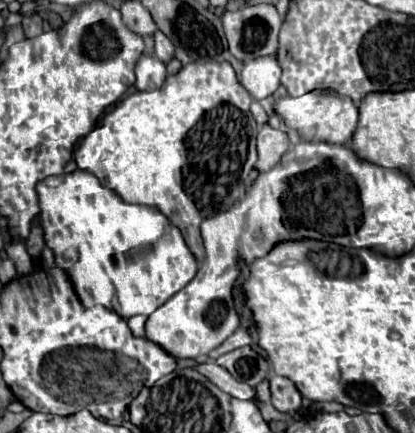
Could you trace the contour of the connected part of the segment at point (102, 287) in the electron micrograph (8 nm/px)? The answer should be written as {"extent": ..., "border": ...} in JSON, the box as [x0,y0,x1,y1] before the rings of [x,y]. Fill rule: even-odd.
{"extent":[37,171,197,319],"border":[[[73,171],[69,175],[61,173],[61,175],[55,175],[55,177],[47,177],[43,179],[39,185],[37,185],[37,193],[39,193],[39,205],[41,205],[41,213],[39,213],[39,221],[43,225],[43,231],[45,231],[45,243],[49,249],[53,249],[55,253],[55,263],[57,267],[65,269],[75,285],[75,291],[79,295],[79,299],[83,301],[85,307],[93,307],[93,305],[103,305],[107,309],[113,309],[115,313],[119,313],[121,317],[129,319],[133,315],[151,315],[157,307],[161,307],[169,297],[173,297],[177,291],[181,291],[197,273],[197,261],[193,257],[193,253],[189,251],[189,247],[185,245],[183,241],[183,235],[181,231],[161,213],[157,211],[155,207],[149,207],[149,205],[133,205],[133,203],[125,203],[113,189],[109,187],[103,187],[99,183],[99,179],[93,175],[93,173],[87,173],[87,171]]]}

